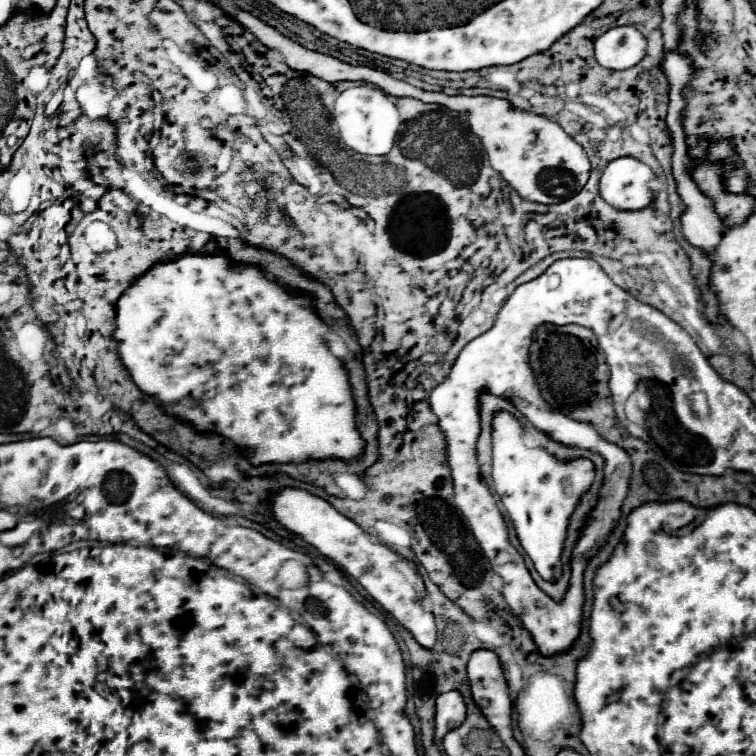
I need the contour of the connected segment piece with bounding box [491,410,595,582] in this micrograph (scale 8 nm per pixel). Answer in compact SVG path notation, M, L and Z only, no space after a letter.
M501 410L493 414L493 484L515 526L519 544L533 560L535 570L543 580L557 582L563 574L561 554L569 520L581 502L581 496L593 484L595 464L589 458L561 462L545 448L527 448L523 436L523 426L511 412Z

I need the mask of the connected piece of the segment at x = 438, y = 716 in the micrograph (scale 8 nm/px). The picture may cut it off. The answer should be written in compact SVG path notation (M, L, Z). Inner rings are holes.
M445 692L437 698L437 712L435 712L435 744L441 748L443 736L459 728L461 722L465 720L465 706L463 698L455 692Z

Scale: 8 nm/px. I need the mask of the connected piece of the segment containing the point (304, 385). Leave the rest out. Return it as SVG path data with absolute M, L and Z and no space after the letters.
M183 254L175 262L157 264L147 274L137 278L117 302L115 338L121 346L121 360L131 372L131 378L139 386L139 390L155 396L167 414L191 422L199 432L219 432L225 438L233 440L237 446L249 448L247 456L255 466L265 462L307 462L329 456L353 460L363 452L363 440L355 428L355 404L347 372L343 368L343 362L329 354L323 340L325 332L327 326L317 318L313 302L305 294L293 294L273 278L265 276L257 266L233 264L223 254Z

